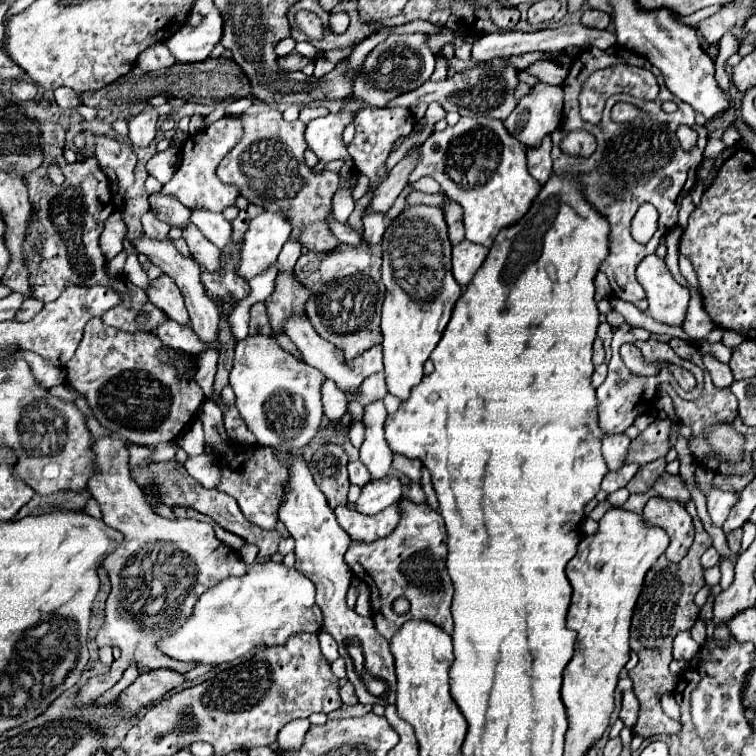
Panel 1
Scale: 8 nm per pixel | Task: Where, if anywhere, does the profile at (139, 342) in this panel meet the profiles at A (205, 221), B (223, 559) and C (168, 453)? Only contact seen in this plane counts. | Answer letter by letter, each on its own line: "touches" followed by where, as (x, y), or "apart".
A: apart
B: touches (119, 439)
C: touches (162, 442)

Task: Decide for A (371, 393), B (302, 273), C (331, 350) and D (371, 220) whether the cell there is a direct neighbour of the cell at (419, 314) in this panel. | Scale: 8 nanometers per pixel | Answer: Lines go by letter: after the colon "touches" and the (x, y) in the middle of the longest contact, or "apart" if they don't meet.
A: touches (385, 382)
B: touches (384, 295)
C: touches (382, 357)
D: touches (383, 234)

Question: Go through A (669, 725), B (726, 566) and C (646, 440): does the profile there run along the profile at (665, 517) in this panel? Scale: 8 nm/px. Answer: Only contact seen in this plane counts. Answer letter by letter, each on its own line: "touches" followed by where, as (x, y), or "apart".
A: touches (689, 547)
B: apart
C: apart

